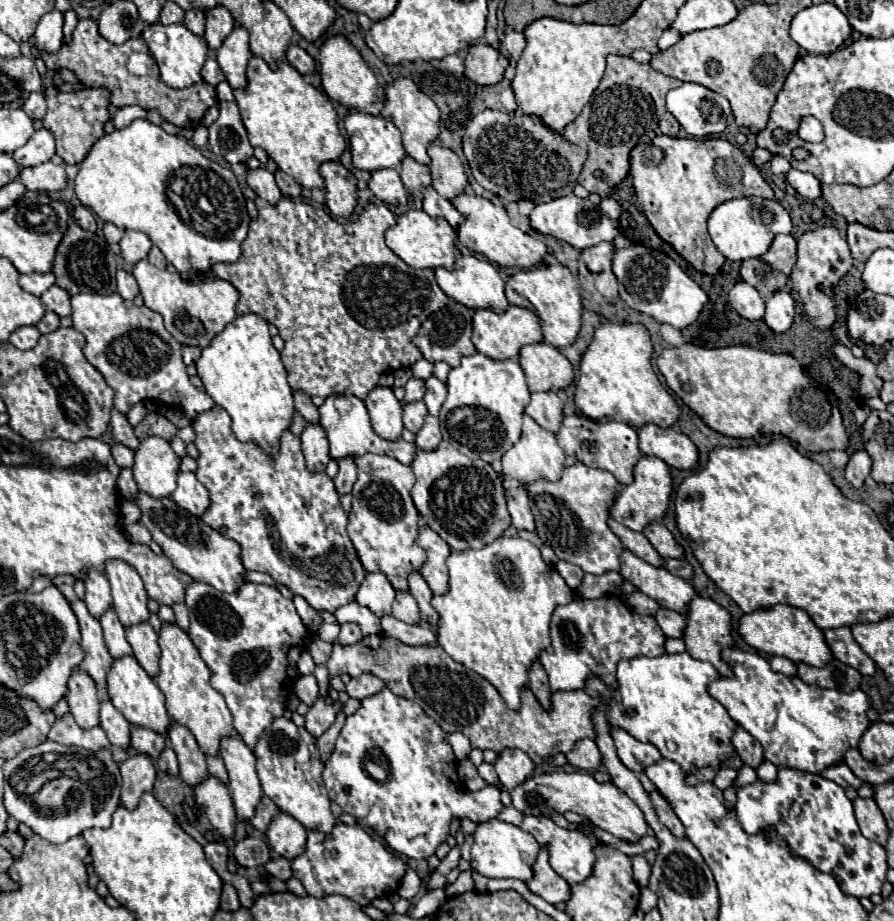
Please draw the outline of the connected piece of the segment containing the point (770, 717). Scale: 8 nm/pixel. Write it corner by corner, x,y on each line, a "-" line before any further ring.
725,648
721,652
725,664
733,668
733,676
721,676
709,684
709,694
719,700
729,716
743,726
755,740
761,742
765,750
765,760
773,762
775,766
789,766
789,768
801,768
805,772
821,772
821,768
827,768
829,764
835,764
837,760
843,760
843,754
847,748
857,748
863,732
869,728
867,720
867,708
869,698
863,690
855,692
837,692
837,690
825,690
817,686
809,686
801,682
797,676
785,676
779,672
773,672
769,662
761,658
755,652
745,652
739,648

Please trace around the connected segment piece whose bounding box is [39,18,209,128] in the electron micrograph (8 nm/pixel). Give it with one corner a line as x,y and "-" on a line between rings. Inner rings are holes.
85,18
85,20
79,20
79,24
75,26
73,38
69,44
63,42
63,46
53,54
39,50
39,56
43,58
45,66
53,72
61,70
61,68
71,70
85,88
103,86
103,88
111,90
111,104
115,108
139,104
145,110
157,110
163,116
163,120
167,120
179,128
197,128
201,124
201,116
209,108
209,102
205,100
205,96
201,96
201,90
205,90
207,84
201,82
201,84
191,84
189,88
183,88
183,90
175,90
161,82
157,68
149,76
131,76
131,74
127,74
125,64
127,64
127,56
135,50
147,52
147,44
145,44
143,36
135,36
135,38
127,40
125,44
117,46
99,34
97,22
93,18

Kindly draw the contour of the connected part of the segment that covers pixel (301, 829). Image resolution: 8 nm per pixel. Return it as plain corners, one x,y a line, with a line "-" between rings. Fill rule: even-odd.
279,812
269,828
267,828
267,840
271,848
281,854
287,860
293,860
293,856
301,854
301,848
305,848
305,832
307,828
299,824
291,814

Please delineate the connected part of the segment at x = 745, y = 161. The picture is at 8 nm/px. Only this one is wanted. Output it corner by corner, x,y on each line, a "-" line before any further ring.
657,136
649,144
637,144
631,150
631,176
643,214
659,238
671,244
697,272
713,276
725,264
725,256
715,248
707,232
711,212
733,198
761,196
775,200
759,168
737,146
723,138
695,140

